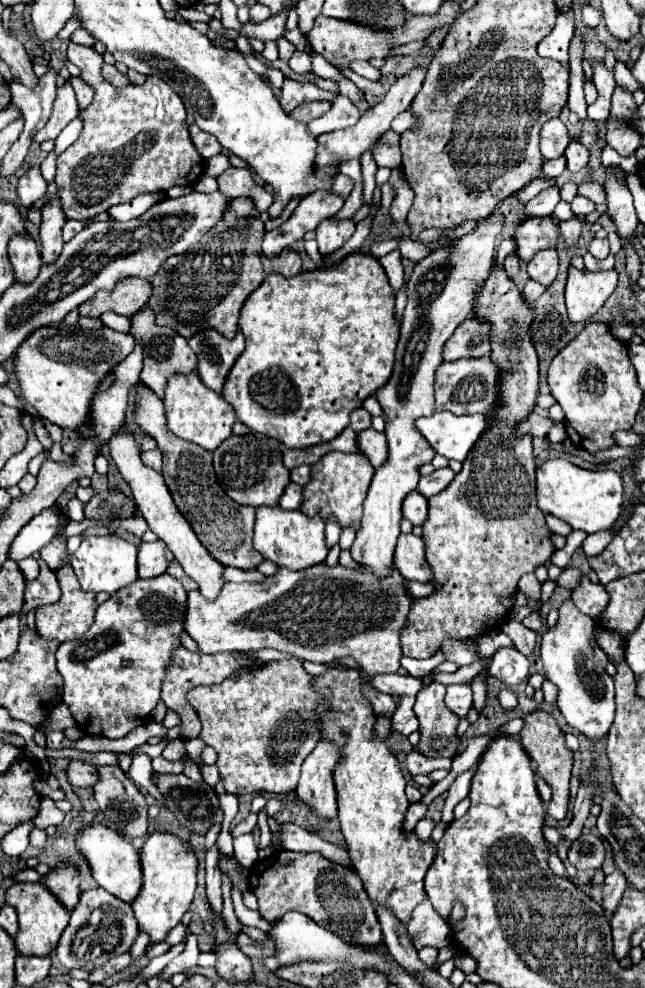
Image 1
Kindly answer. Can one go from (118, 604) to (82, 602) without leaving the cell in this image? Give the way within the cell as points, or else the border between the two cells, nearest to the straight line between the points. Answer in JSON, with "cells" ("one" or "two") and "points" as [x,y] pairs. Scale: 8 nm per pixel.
{"cells":"two","points":[[61,643],[81,638],[90,629],[90,626],[92,626],[92,624],[94,623],[97,607]]}

